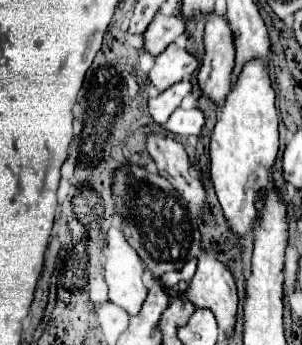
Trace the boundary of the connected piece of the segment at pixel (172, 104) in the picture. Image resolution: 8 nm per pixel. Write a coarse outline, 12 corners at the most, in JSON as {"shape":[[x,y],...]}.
{"shape":[[183,80],[171,90],[149,100],[149,114],[165,124],[191,92],[191,82]]}

